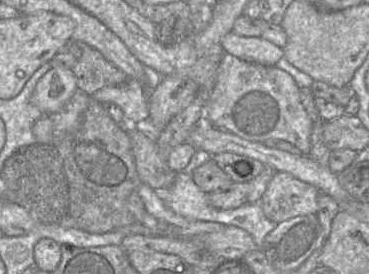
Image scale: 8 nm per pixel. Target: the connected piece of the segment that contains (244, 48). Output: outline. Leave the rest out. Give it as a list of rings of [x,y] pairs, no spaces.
[[[234,32],[223,38],[222,48],[224,53],[259,65],[275,66],[284,56],[283,48],[268,40],[261,37],[242,37]]]

